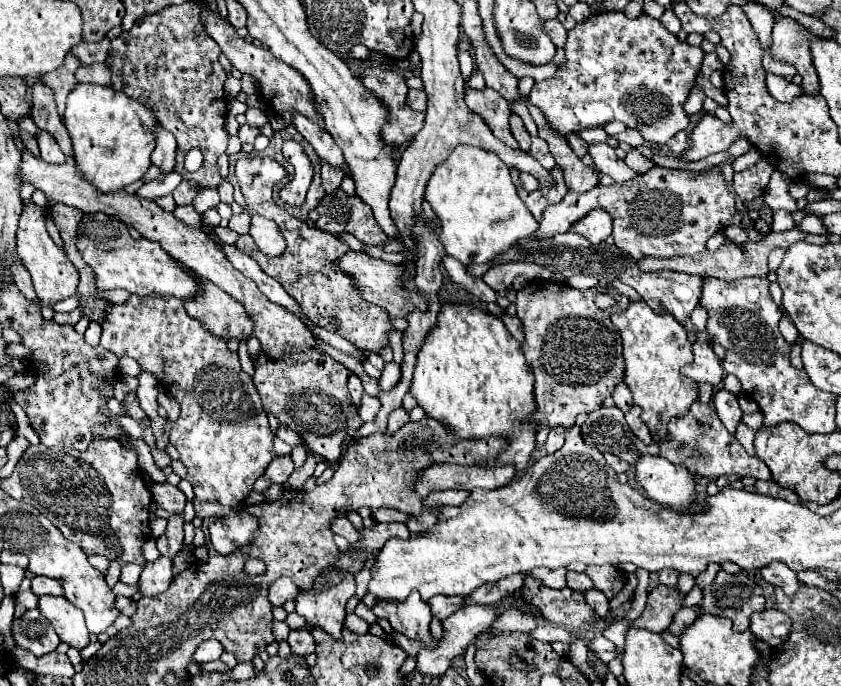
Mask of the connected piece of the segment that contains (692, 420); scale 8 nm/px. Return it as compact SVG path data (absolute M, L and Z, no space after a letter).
M699 400L693 402L691 410L683 418L673 418L669 422L669 440L661 442L661 456L677 462L681 466L687 466L691 474L711 478L715 480L717 476L723 474L737 474L737 476L751 476L755 480L769 480L771 472L767 464L755 456L749 456L743 446L737 442L735 436L731 436L721 420L717 418L717 412L711 408L711 404L701 404Z

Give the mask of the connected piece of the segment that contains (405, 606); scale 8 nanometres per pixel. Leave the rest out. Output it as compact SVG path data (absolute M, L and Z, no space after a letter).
M417 592L409 594L405 602L379 602L373 610L379 618L387 618L391 628L411 640L417 640L423 648L433 650L439 640L431 636L431 608L421 600Z

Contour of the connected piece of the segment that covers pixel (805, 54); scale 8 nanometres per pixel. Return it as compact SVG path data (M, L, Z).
M779 18L773 26L773 54L797 68L797 72L803 76L803 90L809 94L819 92L817 70L811 54L813 38L815 34L801 26L795 18Z

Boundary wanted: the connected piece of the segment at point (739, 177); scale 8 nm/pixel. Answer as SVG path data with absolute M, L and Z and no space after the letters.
M759 162L743 172L735 172L733 194L739 196L743 202L751 202L759 198L769 184L771 172L773 172L773 166L769 166L769 162Z

